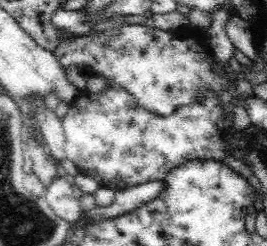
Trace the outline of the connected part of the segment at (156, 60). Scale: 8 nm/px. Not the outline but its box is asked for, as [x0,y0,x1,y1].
[53,24,240,131]

